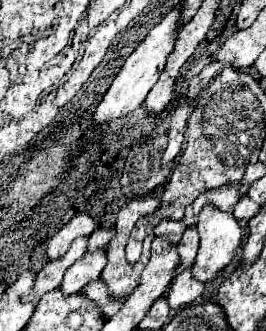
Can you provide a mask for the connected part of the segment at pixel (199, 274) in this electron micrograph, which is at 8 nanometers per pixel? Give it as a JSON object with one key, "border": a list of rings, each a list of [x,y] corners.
{"border":[[[211,202],[203,206],[203,210],[199,212],[199,224],[197,224],[197,232],[201,236],[201,244],[199,244],[199,252],[193,264],[193,276],[199,282],[211,282],[215,280],[235,258],[237,250],[241,248],[243,242],[243,230],[237,222],[237,218],[233,216],[233,212],[221,212],[217,206],[213,206]]]}

